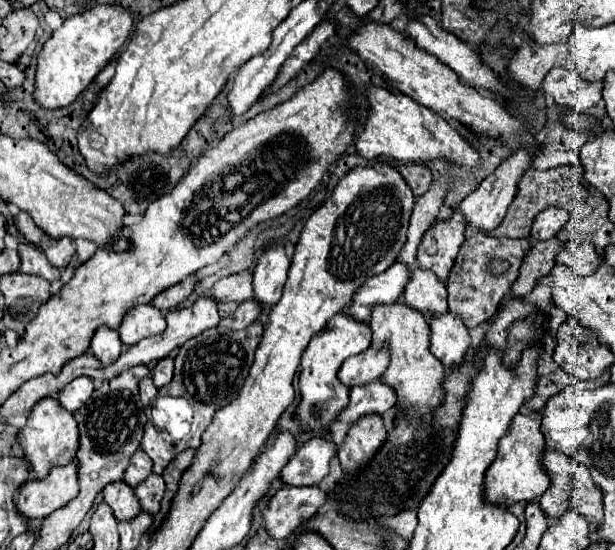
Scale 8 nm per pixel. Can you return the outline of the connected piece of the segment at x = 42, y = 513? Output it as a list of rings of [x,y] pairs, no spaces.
[[[71,462],[65,468],[55,468],[43,480],[31,478],[21,486],[17,506],[19,512],[31,520],[49,516],[51,512],[67,506],[79,494],[79,464]]]

